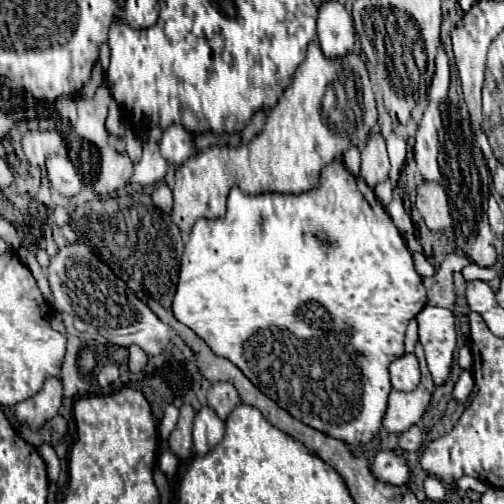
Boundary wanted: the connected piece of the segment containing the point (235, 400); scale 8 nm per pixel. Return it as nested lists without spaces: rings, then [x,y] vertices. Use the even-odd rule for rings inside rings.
[[[214,383],[208,389],[208,407],[214,409],[214,413],[224,421],[232,409],[240,403],[238,391],[230,383]]]

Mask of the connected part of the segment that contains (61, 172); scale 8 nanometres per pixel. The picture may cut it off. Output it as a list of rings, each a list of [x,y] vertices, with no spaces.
[[[52,157],[48,165],[48,179],[50,185],[64,197],[72,197],[82,189],[80,175],[68,157]]]

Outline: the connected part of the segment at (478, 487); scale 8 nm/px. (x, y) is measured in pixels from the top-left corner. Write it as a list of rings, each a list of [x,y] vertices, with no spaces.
[[[462,477],[462,479],[458,479],[458,487],[460,489],[474,489],[474,491],[480,491],[480,493],[484,493],[486,489],[488,489],[488,485],[482,481],[482,479],[476,479],[476,477]]]

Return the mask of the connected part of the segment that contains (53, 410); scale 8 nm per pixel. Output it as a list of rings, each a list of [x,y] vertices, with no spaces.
[[[52,377],[44,383],[42,391],[36,397],[18,403],[14,407],[14,415],[20,423],[26,423],[32,431],[36,431],[46,421],[58,415],[60,405],[62,405],[62,383],[60,379]]]

